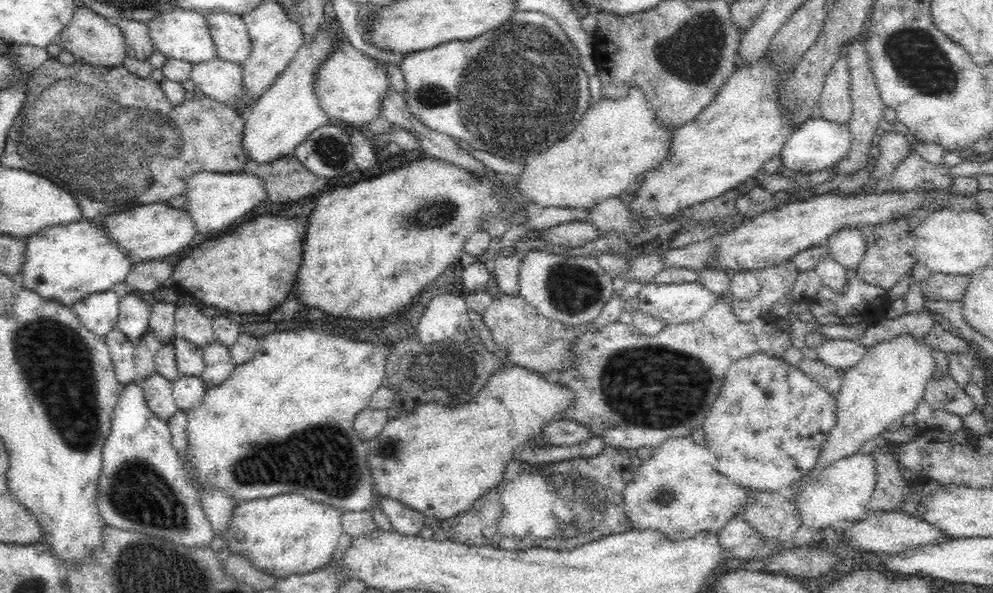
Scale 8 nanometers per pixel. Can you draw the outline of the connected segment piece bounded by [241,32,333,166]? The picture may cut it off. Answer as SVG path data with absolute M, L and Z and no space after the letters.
M320 32L310 44L302 45L288 68L280 72L278 78L251 105L248 114L243 117L241 133L241 150L249 160L261 166L280 157L292 155L296 146L304 142L308 134L328 124L330 118L326 117L317 104L312 80L318 63L329 54L332 46L332 32Z

